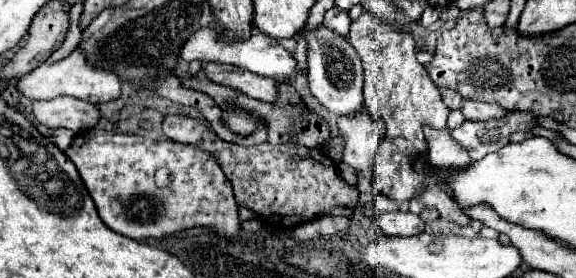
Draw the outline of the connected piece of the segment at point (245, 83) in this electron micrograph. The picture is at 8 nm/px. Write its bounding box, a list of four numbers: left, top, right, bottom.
[204,62,278,102]

